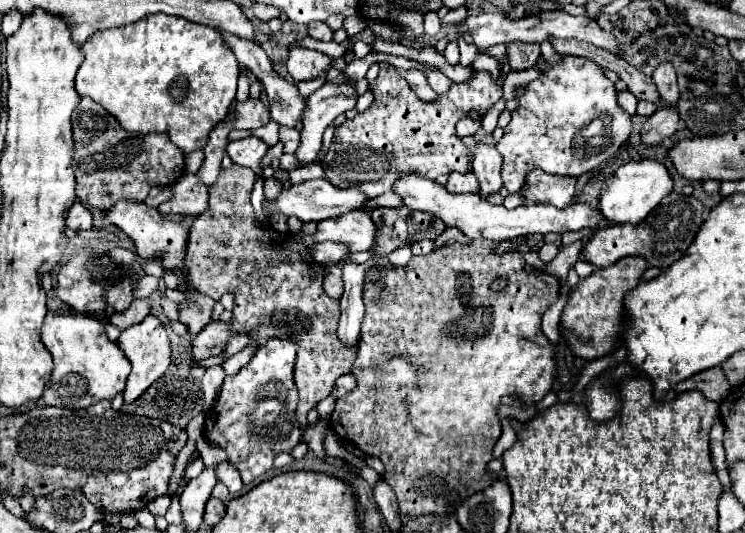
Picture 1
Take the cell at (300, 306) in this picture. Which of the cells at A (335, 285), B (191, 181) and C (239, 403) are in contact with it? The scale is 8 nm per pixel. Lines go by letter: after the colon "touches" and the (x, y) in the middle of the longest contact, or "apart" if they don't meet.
A: touches (323, 287)
B: touches (207, 205)
C: touches (293, 372)

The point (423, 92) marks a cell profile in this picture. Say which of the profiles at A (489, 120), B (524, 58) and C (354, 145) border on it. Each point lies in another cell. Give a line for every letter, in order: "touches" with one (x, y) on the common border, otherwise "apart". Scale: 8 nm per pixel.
A: apart
B: apart
C: touches (415, 92)

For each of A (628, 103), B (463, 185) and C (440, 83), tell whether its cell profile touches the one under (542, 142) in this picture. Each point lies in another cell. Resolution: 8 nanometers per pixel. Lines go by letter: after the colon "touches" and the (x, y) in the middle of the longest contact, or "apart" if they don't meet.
A: touches (622, 106)
B: apart
C: apart

